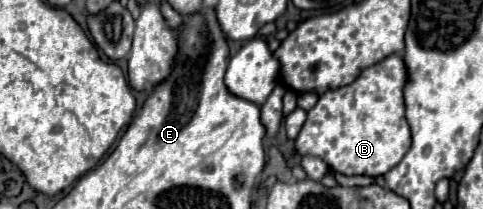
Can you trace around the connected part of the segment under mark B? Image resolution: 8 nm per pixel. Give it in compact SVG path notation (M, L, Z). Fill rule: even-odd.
M391 55L367 67L355 83L323 93L317 105L307 111L307 121L299 133L301 139L299 135L295 139L295 155L319 157L341 175L385 175L411 147L403 85L403 61L399 55Z

